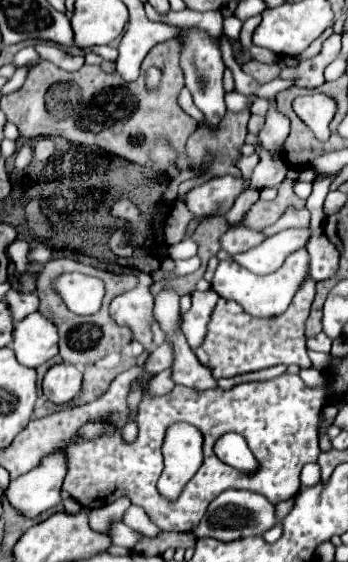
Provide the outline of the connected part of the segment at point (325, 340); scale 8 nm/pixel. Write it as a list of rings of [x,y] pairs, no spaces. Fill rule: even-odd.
[[[320,332],[318,336],[312,336],[312,338],[308,338],[306,340],[306,344],[308,344],[308,348],[310,350],[316,350],[316,352],[330,352],[330,346],[332,346],[332,340],[324,334],[324,332]]]

